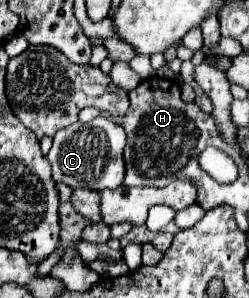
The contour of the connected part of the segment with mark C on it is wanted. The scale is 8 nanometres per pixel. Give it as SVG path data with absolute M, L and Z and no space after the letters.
M102 116L86 124L76 122L68 128L62 128L54 134L52 148L46 156L52 166L52 178L68 184L70 188L90 188L96 192L104 188L114 190L124 182L124 142L124 128Z

